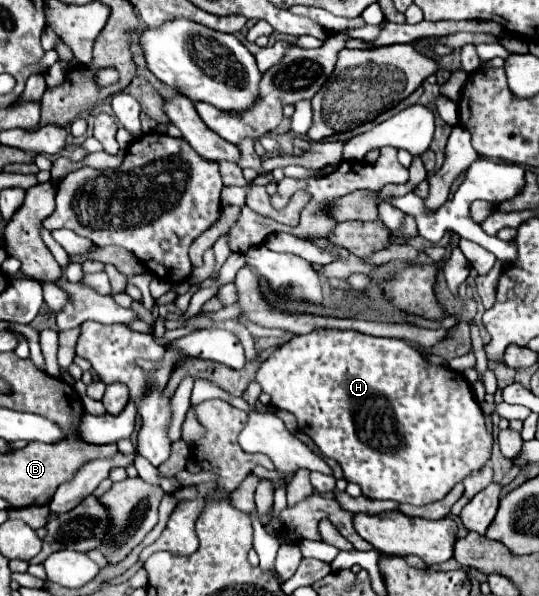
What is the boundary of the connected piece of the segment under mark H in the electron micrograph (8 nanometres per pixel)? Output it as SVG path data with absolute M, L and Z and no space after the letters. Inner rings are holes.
M317 328L309 334L303 336L293 336L289 342L285 342L281 348L277 348L257 370L255 380L261 384L261 388L271 394L271 404L279 410L287 410L291 414L295 414L299 430L305 432L315 444L317 448L323 452L323 456L333 458L339 462L339 466L343 468L343 478L347 482L355 482L363 496L373 498L373 500L395 500L395 502L405 502L405 504L413 504L413 506L425 506L429 502L437 502L443 500L447 496L447 492L453 490L455 484L463 482L467 476L471 476L473 472L481 470L485 464L489 464L491 460L491 448L493 448L493 434L487 430L485 426L485 414L481 410L481 406L477 404L473 390L469 386L469 382L465 380L465 376L461 372L453 372L447 366L435 366L425 362L425 358L411 348L405 340L393 340L393 338L375 338L375 336L367 336L355 330L331 330L331 328Z

